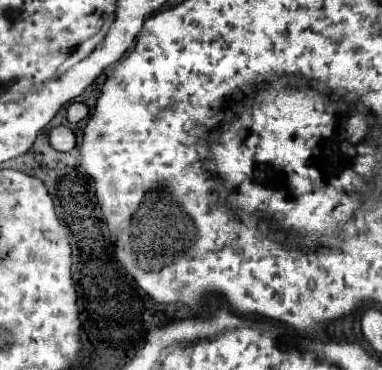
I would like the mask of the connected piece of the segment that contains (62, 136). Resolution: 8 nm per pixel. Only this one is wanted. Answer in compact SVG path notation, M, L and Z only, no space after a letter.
M58 126L50 130L50 144L60 152L70 152L76 146L76 132L70 126Z

